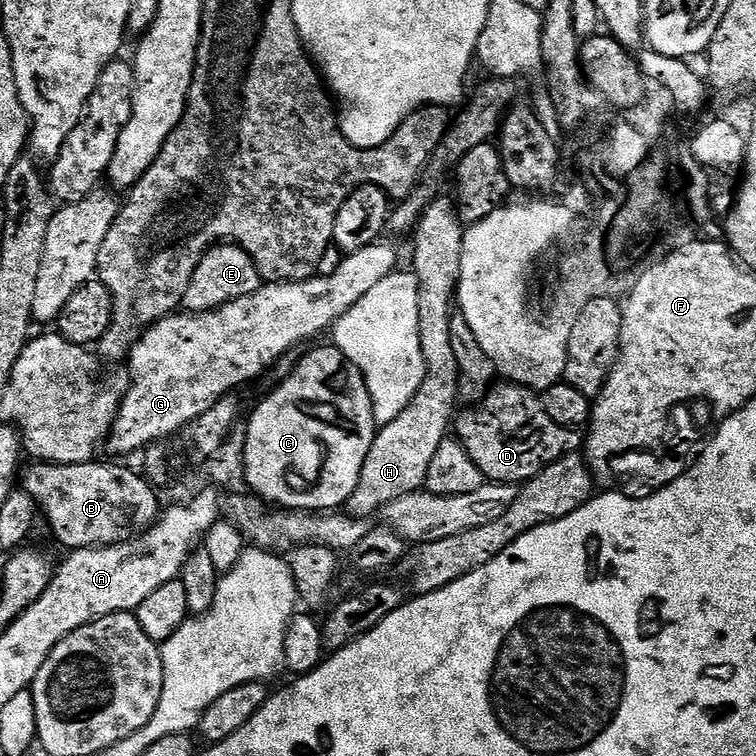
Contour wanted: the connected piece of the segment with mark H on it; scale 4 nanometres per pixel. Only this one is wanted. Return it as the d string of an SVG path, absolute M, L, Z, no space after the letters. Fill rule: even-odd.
M441 194L432 201L414 229L416 250L412 254L412 264L416 267L416 287L420 290L418 324L424 359L422 386L418 386L418 394L414 394L410 406L406 406L394 422L383 425L377 431L370 454L366 454L366 462L362 462L358 486L354 486L354 494L350 494L348 499L347 515L369 518L390 506L390 502L421 491L434 453L444 440L449 439L450 429L458 415L456 404L460 400L458 357L454 355L450 338L450 322L462 288L460 275L465 231L457 201L453 197L451 200L447 194Z

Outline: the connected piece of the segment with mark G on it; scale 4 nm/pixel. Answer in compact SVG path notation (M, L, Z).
M377 242L366 246L362 250L345 255L344 261L330 277L322 277L315 275L311 280L285 280L283 282L264 282L261 283L259 290L254 294L246 294L246 298L238 298L234 302L230 302L226 306L217 308L215 312L190 312L187 310L177 311L171 316L162 318L152 328L147 328L141 336L139 342L132 348L131 354L126 361L126 367L128 372L132 375L132 385L128 388L128 393L122 396L120 403L120 415L116 417L116 421L112 423L112 431L108 433L106 441L106 448L109 448L112 452L117 452L120 456L128 456L131 452L136 452L147 449L149 446L155 445L156 440L164 440L167 436L175 434L179 428L187 429L191 425L192 421L196 420L206 410L210 410L214 407L219 400L223 400L225 396L235 393L236 388L240 388L243 384L248 384L251 380L256 380L260 375L267 373L271 369L272 365L285 356L286 353L293 351L297 346L296 344L304 344L307 340L315 338L319 332L324 332L333 327L337 320L341 320L346 313L359 300L366 298L366 294L370 294L370 290L374 290L374 286L378 286L378 282L382 282L382 278L391 276L393 272L397 271L398 265L396 264L400 260L400 256L396 253L396 248L392 244L384 244L385 242Z

